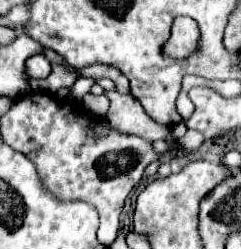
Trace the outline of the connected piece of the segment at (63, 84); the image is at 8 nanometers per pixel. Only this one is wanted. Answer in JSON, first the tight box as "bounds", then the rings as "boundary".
{"bounds":[30,62,80,94],"boundary":[[[52,62],[50,76],[44,80],[30,80],[30,86],[32,90],[44,90],[44,92],[54,94],[58,88],[70,88],[78,78],[80,78],[78,72],[70,72],[66,66]]]}

